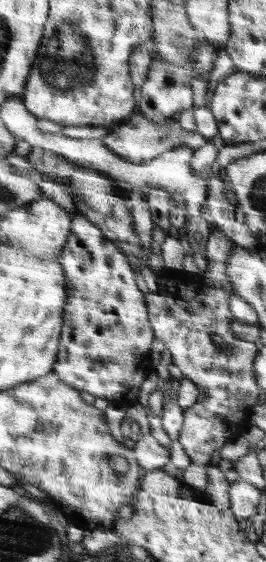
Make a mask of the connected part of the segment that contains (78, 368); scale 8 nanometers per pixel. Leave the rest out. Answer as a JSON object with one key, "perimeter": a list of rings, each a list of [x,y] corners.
{"perimeter":[[[77,213],[72,222],[72,234],[63,247],[59,263],[66,268],[65,280],[70,280],[70,304],[66,306],[66,328],[61,330],[62,348],[58,348],[58,364],[54,364],[53,372],[72,388],[108,402],[130,402],[138,398],[140,384],[147,378],[148,354],[156,334],[152,334],[144,294],[136,286],[134,272],[126,262],[126,256],[120,254],[117,245],[96,224]]]}

